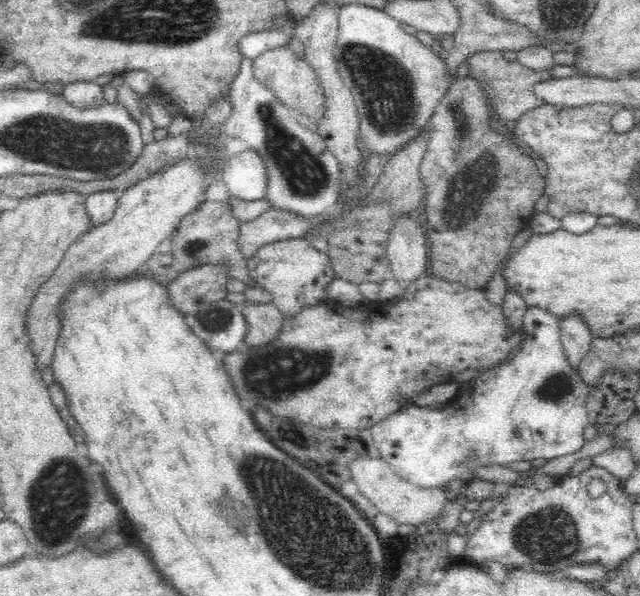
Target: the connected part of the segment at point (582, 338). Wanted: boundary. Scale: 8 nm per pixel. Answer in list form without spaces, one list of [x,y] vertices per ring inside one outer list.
[[[564,316],[560,320],[560,334],[568,363],[578,370],[582,357],[590,348],[592,333],[580,316]]]

